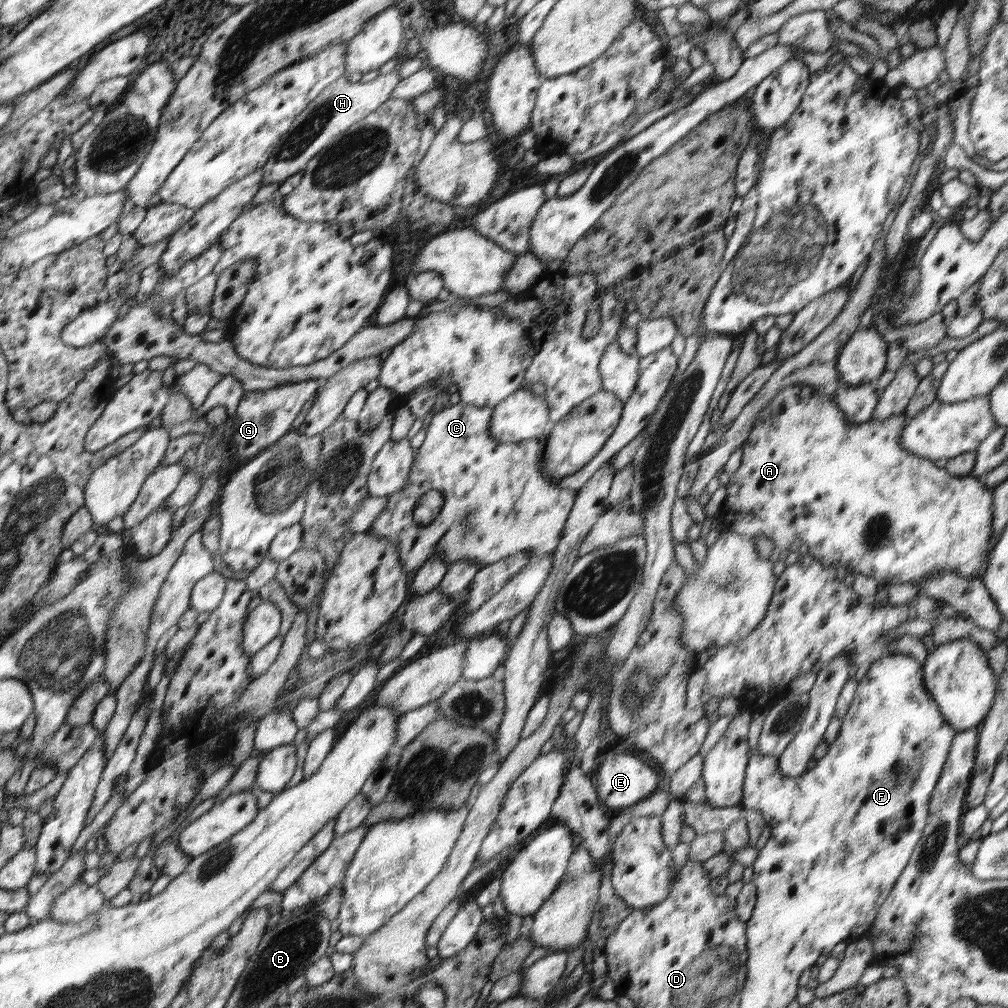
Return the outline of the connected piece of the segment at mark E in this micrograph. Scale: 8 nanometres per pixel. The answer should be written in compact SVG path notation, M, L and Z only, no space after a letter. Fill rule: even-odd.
M607 750L607 756L600 766L596 780L598 781L598 796L603 808L620 808L625 811L630 805L636 804L638 801L645 799L653 794L656 790L656 782L658 782L658 774L644 763L640 758L630 754L614 754L608 756L610 752Z

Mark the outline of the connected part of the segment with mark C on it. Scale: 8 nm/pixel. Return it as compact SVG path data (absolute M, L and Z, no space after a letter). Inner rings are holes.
M462 401L456 405L448 404L438 411L432 417L422 445L416 450L405 485L386 496L388 508L367 528L368 534L400 544L401 565L408 574L422 567L428 560L431 561L439 552L444 552L454 564L467 558L485 567L520 550L546 546L546 542L548 554L559 545L577 491L551 485L543 477L538 454L540 442L535 438L520 443L498 442L490 434L493 411L493 407L478 408ZM431 490L442 492L444 506L432 522L416 524L412 518L416 502Z

